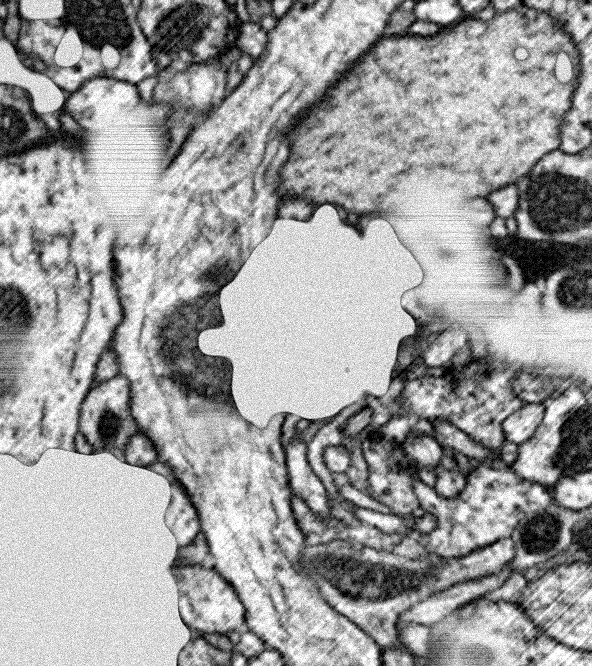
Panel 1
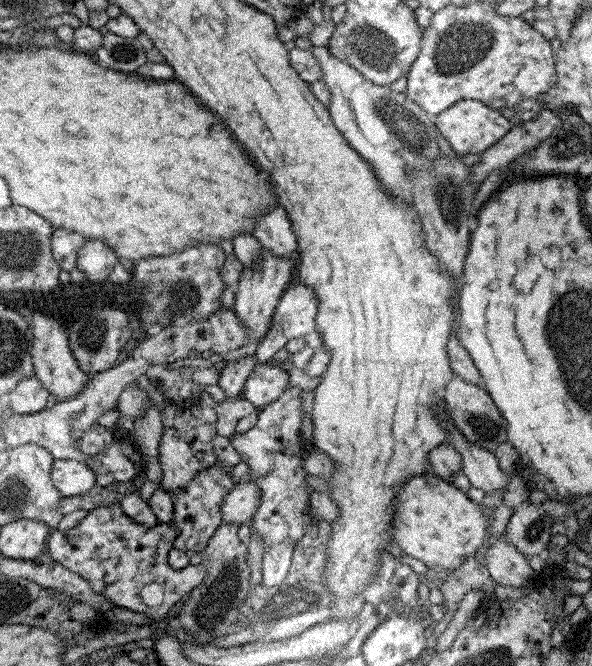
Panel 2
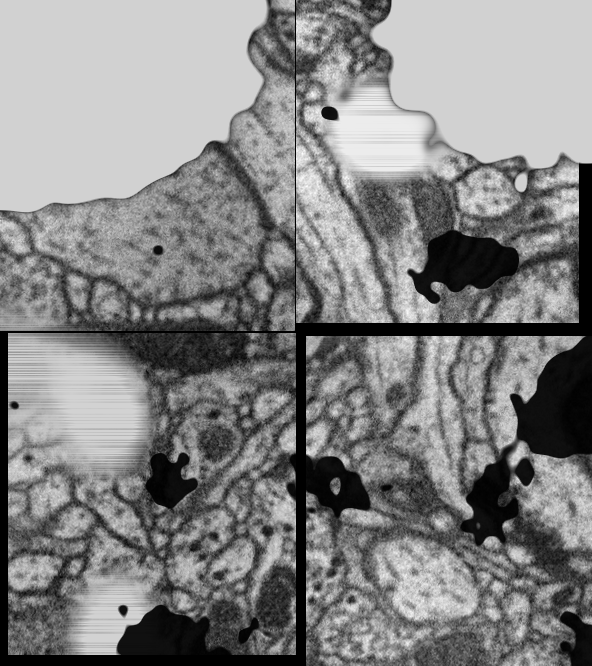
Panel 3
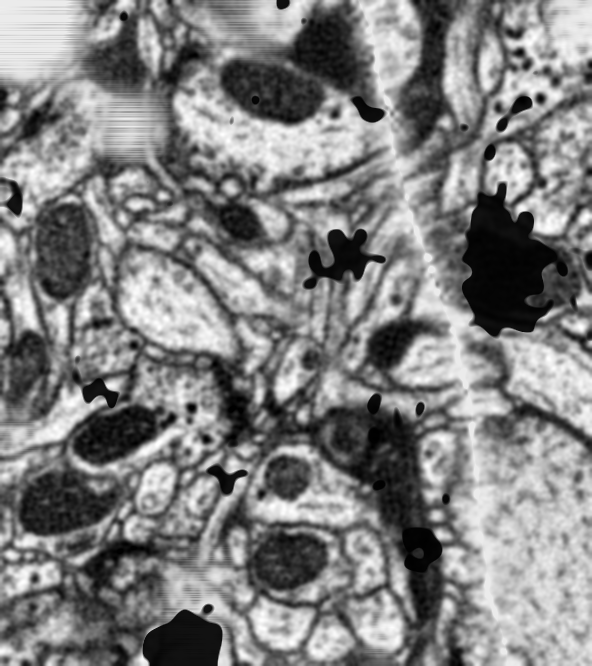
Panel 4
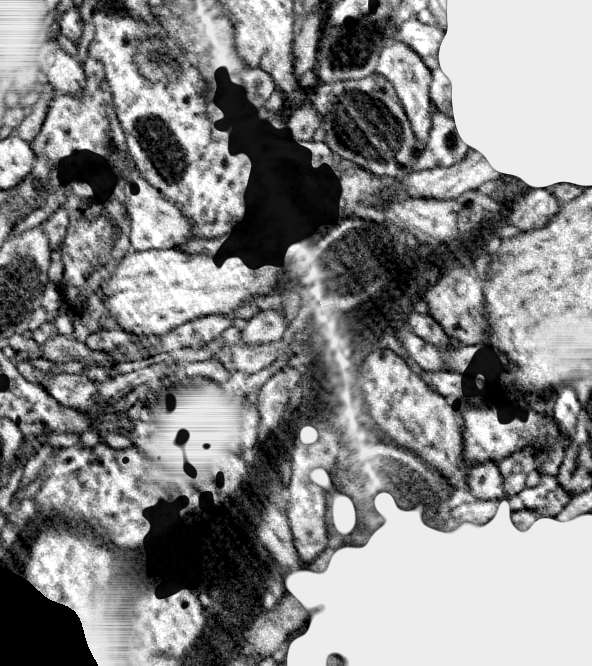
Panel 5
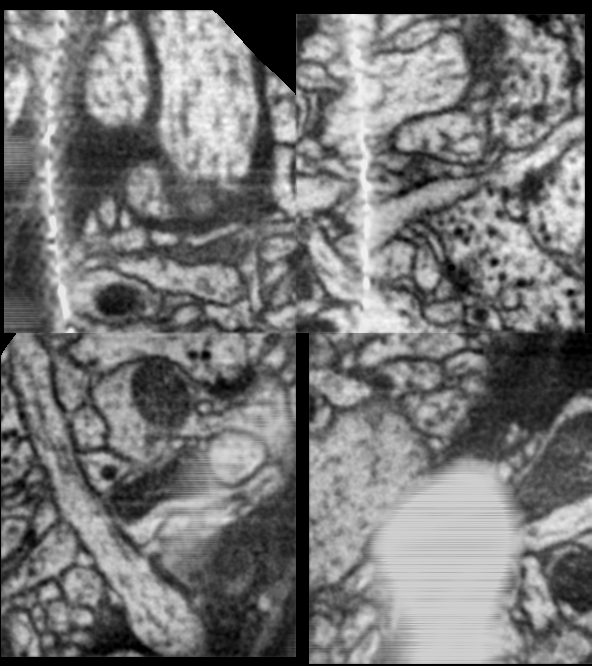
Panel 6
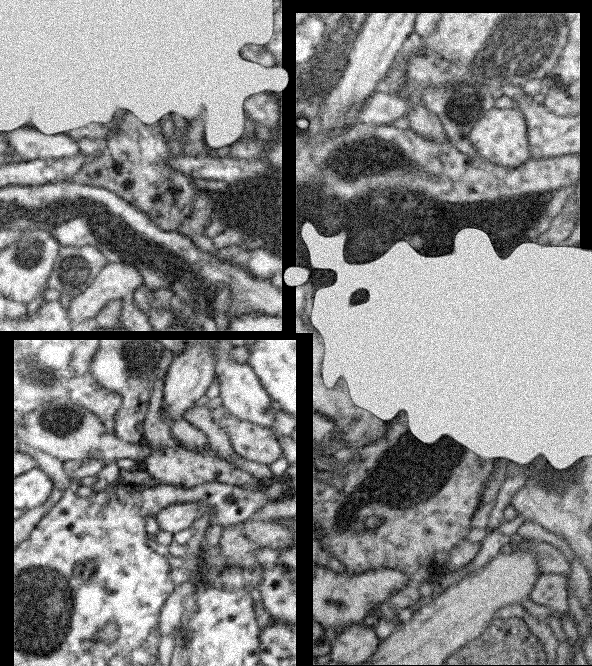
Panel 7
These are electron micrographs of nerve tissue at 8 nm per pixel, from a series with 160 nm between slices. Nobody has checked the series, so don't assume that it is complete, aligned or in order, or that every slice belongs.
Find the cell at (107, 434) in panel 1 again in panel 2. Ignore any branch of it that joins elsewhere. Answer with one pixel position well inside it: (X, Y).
(473, 411)

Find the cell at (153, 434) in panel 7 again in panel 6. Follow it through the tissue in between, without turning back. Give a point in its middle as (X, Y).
(396, 260)

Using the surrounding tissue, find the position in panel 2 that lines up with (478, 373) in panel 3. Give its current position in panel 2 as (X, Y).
(458, 294)

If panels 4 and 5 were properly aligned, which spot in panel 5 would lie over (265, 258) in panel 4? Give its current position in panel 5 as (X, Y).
(196, 376)

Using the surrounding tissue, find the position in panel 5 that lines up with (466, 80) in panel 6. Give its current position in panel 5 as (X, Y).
(150, 283)

